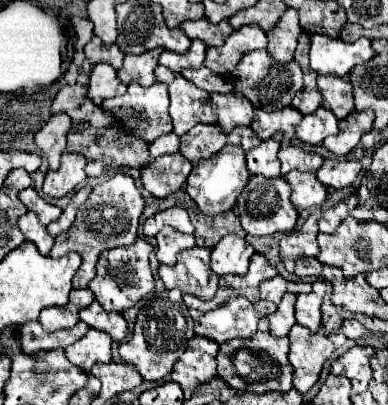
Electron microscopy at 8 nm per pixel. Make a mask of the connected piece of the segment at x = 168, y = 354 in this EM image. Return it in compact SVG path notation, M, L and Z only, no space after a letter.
M163 290L161 294L151 296L139 310L137 322L133 328L133 338L129 342L121 342L119 352L127 364L133 364L143 380L165 380L185 350L189 338L193 338L193 318L187 312L187 306L181 298L179 290Z

